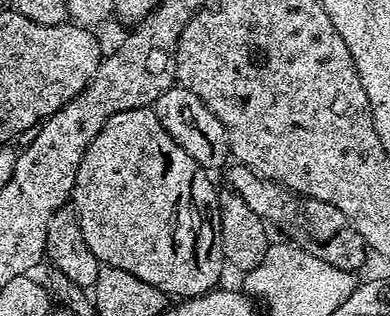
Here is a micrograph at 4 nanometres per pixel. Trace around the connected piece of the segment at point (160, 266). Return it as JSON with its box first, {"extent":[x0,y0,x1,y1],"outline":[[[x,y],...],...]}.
{"extent":[71,107,226,298],"outline":[[[151,107],[122,110],[118,114],[114,114],[114,118],[110,118],[110,122],[106,122],[106,126],[102,126],[102,130],[98,130],[98,138],[94,138],[94,142],[90,142],[86,154],[82,154],[82,162],[78,166],[78,174],[72,191],[71,203],[80,219],[82,238],[86,238],[86,246],[90,246],[90,250],[101,265],[126,270],[130,274],[134,274],[134,278],[142,278],[142,282],[150,282],[150,286],[158,286],[158,290],[162,290],[164,295],[169,298],[191,298],[213,291],[219,285],[216,283],[219,282],[220,275],[226,272],[226,265],[220,237],[218,188],[212,185],[212,180],[208,176],[211,175],[205,168],[198,162],[194,162],[194,158],[190,158],[190,154],[186,154],[186,150],[182,150],[182,146],[178,146],[178,142],[174,142],[174,138],[170,138],[170,134],[166,134],[162,122],[158,122],[156,113]]]}

